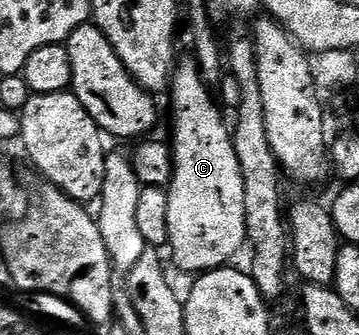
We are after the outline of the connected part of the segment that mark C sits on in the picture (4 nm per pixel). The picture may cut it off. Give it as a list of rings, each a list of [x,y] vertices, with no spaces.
[[[181,61],[177,65],[170,83],[172,94],[172,159],[174,172],[172,184],[167,187],[170,213],[166,216],[168,224],[168,246],[172,250],[172,258],[192,276],[199,276],[210,270],[227,267],[228,262],[246,246],[246,204],[242,196],[242,168],[238,164],[238,156],[234,152],[232,130],[224,123],[220,115],[221,107],[214,97],[213,91],[200,75],[200,68],[195,61]]]

